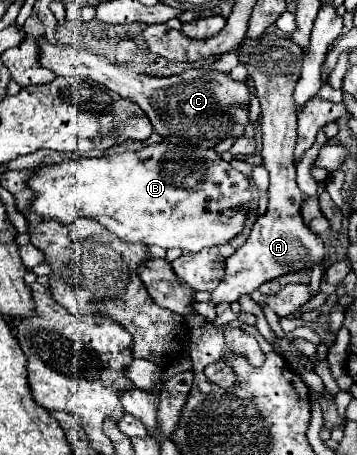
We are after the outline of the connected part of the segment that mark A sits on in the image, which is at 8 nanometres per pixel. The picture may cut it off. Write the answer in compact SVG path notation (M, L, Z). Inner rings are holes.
M268 29L258 39L246 39L252 43L248 55L250 75L256 87L256 95L262 107L262 163L270 175L268 189L268 209L254 223L250 239L226 259L226 275L220 285L212 291L212 301L232 303L244 293L252 293L262 283L272 281L286 273L296 273L296 269L312 269L324 259L324 241L314 235L302 219L304 193L296 185L296 165L294 165L294 145L296 145L296 113L294 113L294 85L298 83L302 71L302 51L292 47L294 43L280 31ZM276 45L278 49L262 49Z

